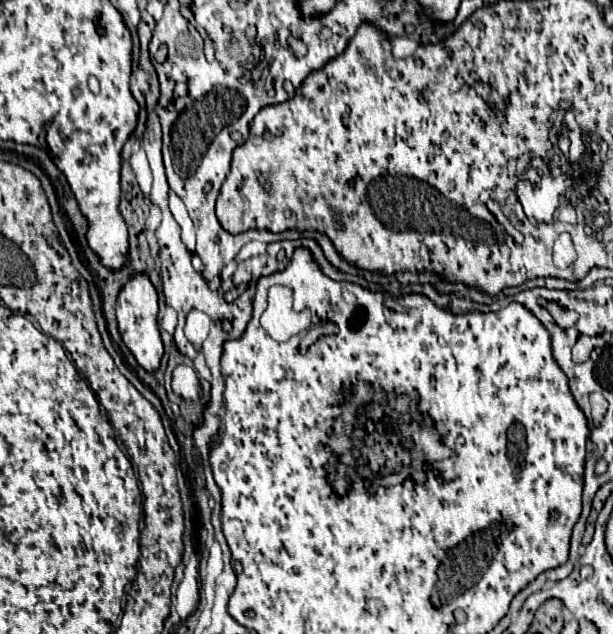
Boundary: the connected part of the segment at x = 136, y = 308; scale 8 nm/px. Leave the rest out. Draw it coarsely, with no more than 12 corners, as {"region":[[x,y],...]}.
{"region":[[145,274],[119,292],[123,342],[147,372],[163,357],[157,292]]}

